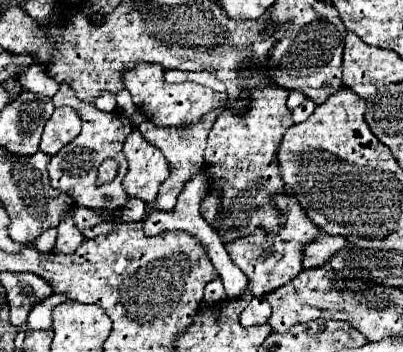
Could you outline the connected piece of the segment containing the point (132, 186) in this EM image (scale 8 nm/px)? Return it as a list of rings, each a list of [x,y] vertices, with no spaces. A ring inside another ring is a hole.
[[[133,127],[131,135],[125,141],[123,155],[129,163],[127,175],[123,179],[123,189],[131,197],[155,201],[161,183],[171,175],[163,153],[159,153],[159,149],[155,149],[153,145],[147,145],[139,129]]]

